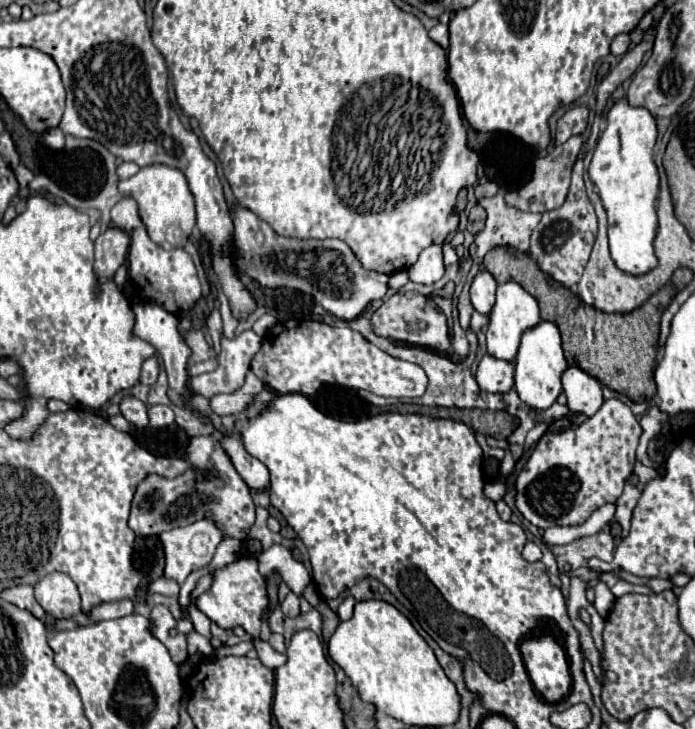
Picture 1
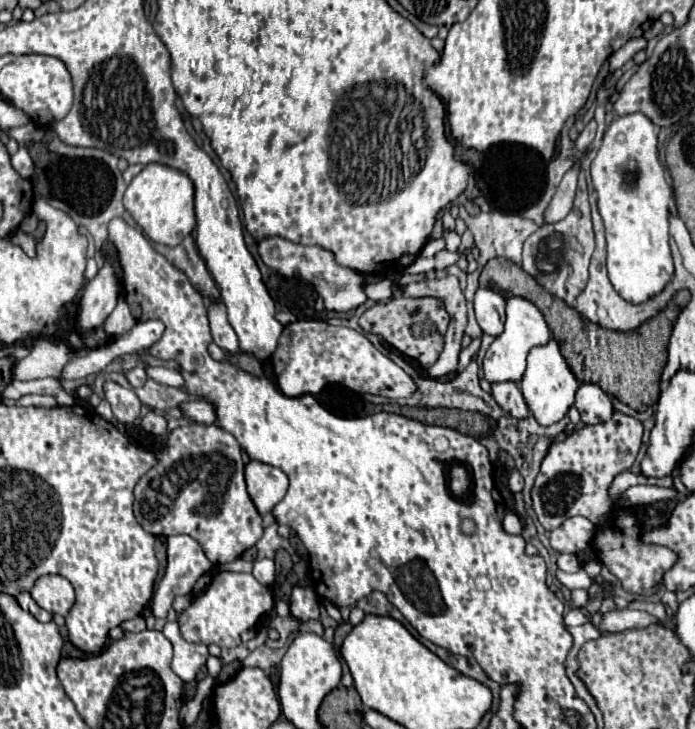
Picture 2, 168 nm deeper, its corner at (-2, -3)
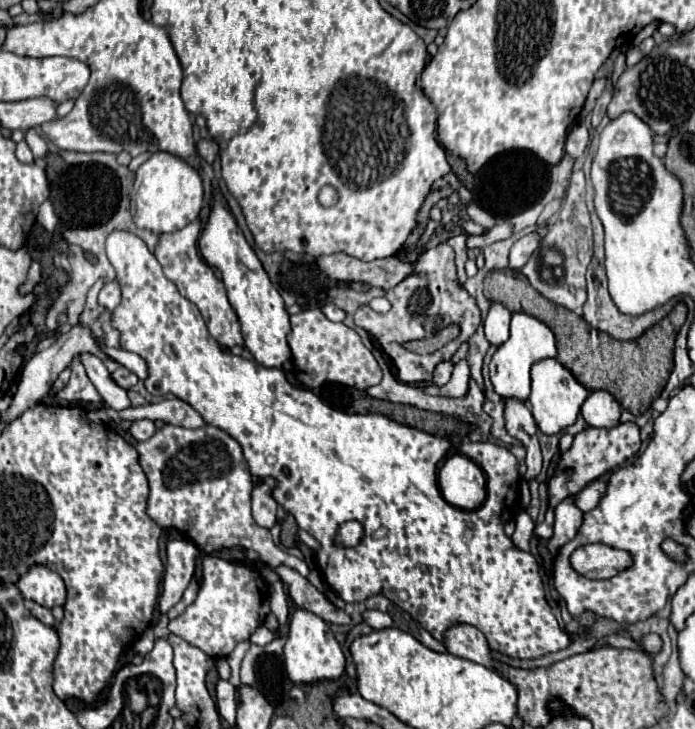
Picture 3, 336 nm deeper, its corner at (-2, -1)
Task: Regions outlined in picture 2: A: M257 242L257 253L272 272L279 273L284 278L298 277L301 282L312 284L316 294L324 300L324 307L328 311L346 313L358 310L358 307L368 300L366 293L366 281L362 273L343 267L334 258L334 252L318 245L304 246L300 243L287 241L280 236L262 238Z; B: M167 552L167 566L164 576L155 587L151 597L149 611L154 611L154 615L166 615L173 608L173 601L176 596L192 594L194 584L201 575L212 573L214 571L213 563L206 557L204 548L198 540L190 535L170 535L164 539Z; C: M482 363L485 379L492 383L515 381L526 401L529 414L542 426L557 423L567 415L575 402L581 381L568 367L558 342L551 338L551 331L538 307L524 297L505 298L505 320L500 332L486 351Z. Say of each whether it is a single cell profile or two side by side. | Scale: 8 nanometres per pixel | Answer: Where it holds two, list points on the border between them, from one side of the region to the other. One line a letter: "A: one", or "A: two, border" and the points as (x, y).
A: one
B: one
C: two, border (551, 338), (529, 349), (526, 356), (525, 369), (518, 381), (519, 383)

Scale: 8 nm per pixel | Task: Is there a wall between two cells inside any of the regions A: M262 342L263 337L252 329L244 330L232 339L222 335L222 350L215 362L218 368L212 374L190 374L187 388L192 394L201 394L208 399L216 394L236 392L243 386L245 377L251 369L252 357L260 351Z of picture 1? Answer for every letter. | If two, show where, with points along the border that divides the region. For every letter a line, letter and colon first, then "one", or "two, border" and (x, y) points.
A: one

